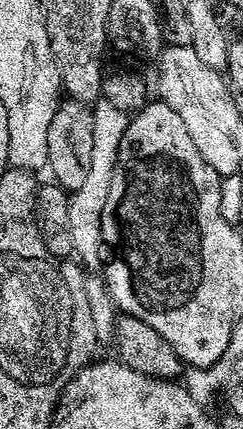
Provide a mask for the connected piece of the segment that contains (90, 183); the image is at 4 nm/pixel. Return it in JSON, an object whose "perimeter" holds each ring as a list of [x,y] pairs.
{"perimeter":[[[100,100],[92,108],[91,114],[93,115],[93,159],[89,163],[89,175],[85,178],[85,184],[77,187],[70,194],[69,235],[73,238],[74,256],[88,270],[95,271],[98,270],[95,268],[99,265],[99,249],[104,248],[103,236],[101,235],[101,215],[105,211],[109,183],[113,179],[117,151],[121,143],[121,135],[125,135],[129,113],[126,109],[118,109],[107,101]]]}

